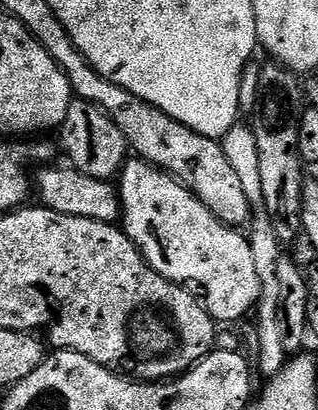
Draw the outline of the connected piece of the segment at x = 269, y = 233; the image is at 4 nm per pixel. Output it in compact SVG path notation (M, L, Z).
M252 126L232 127L225 134L225 138L220 140L220 145L223 153L227 153L227 161L231 161L231 166L239 176L239 181L243 181L243 193L247 193L247 201L253 210L251 215L253 232L248 232L247 238L251 245L251 257L255 260L255 269L259 272L259 281L261 282L261 301L255 308L255 316L257 315L257 359L261 362L261 371L265 377L272 377L281 372L287 361L279 329L279 273L277 272L279 261L283 257L283 245L277 239L271 217L265 211L263 181L259 173L259 145L255 141Z

